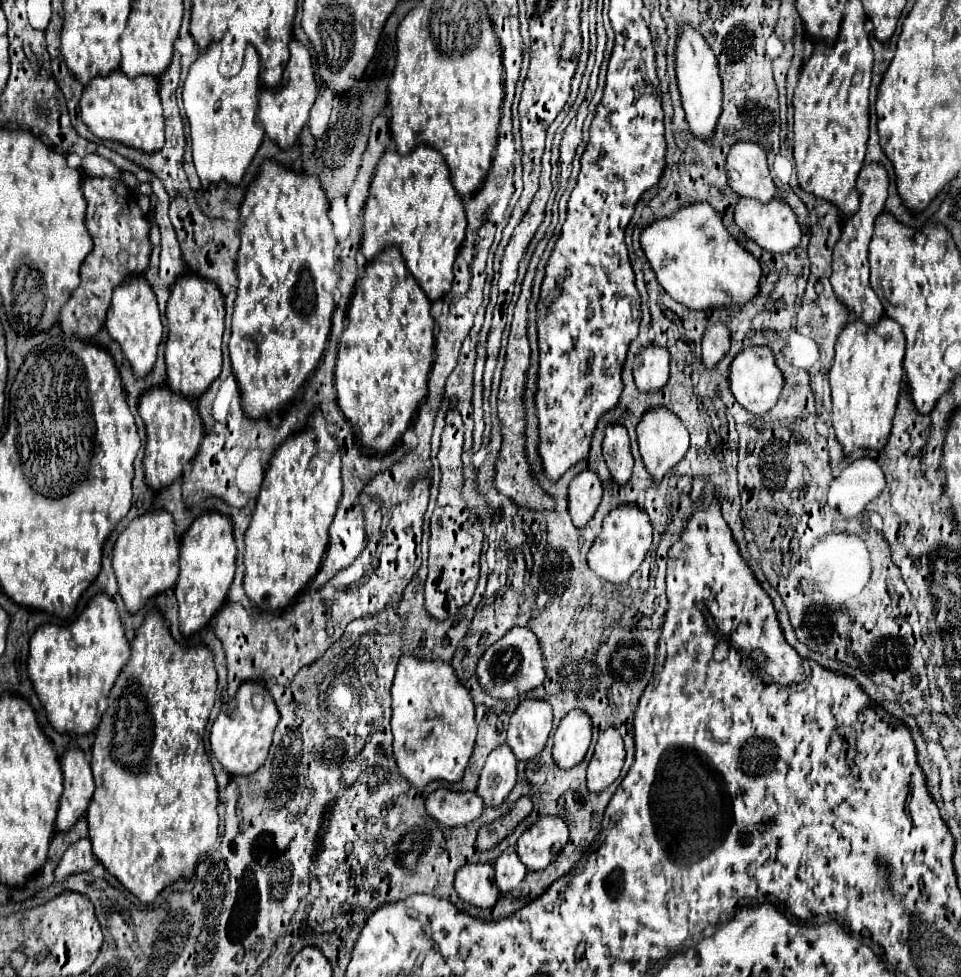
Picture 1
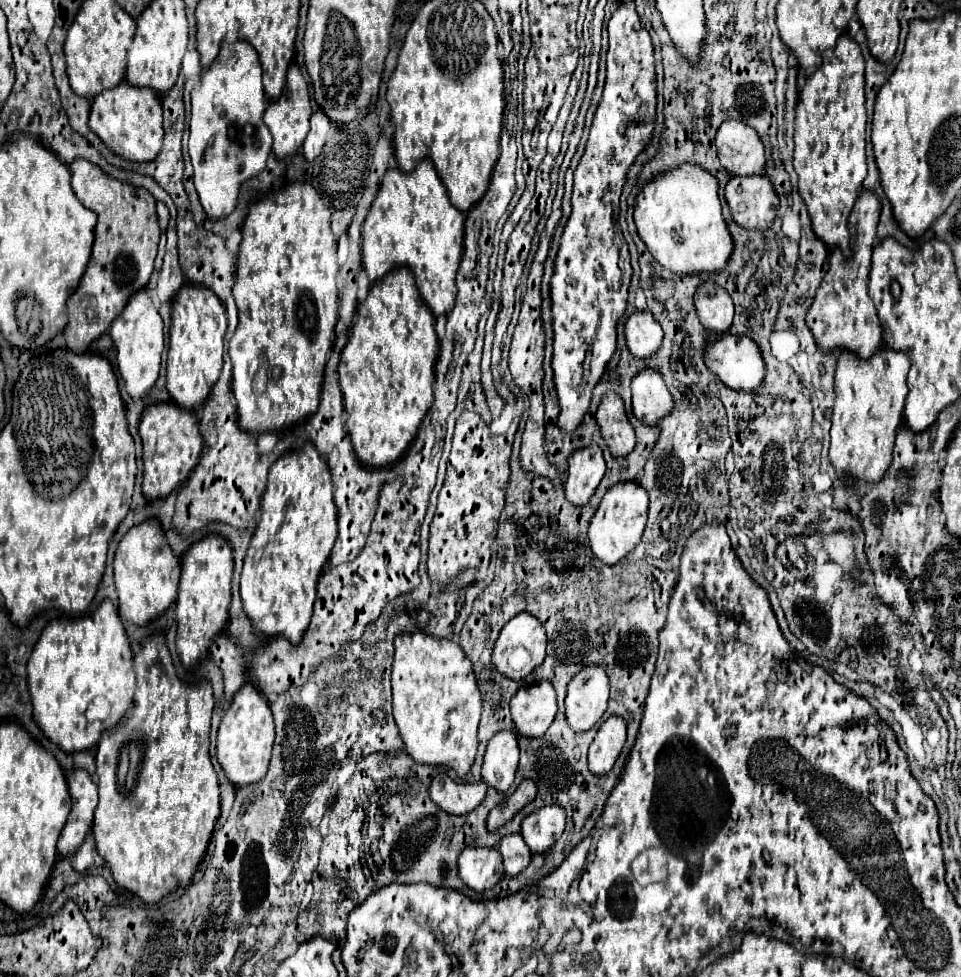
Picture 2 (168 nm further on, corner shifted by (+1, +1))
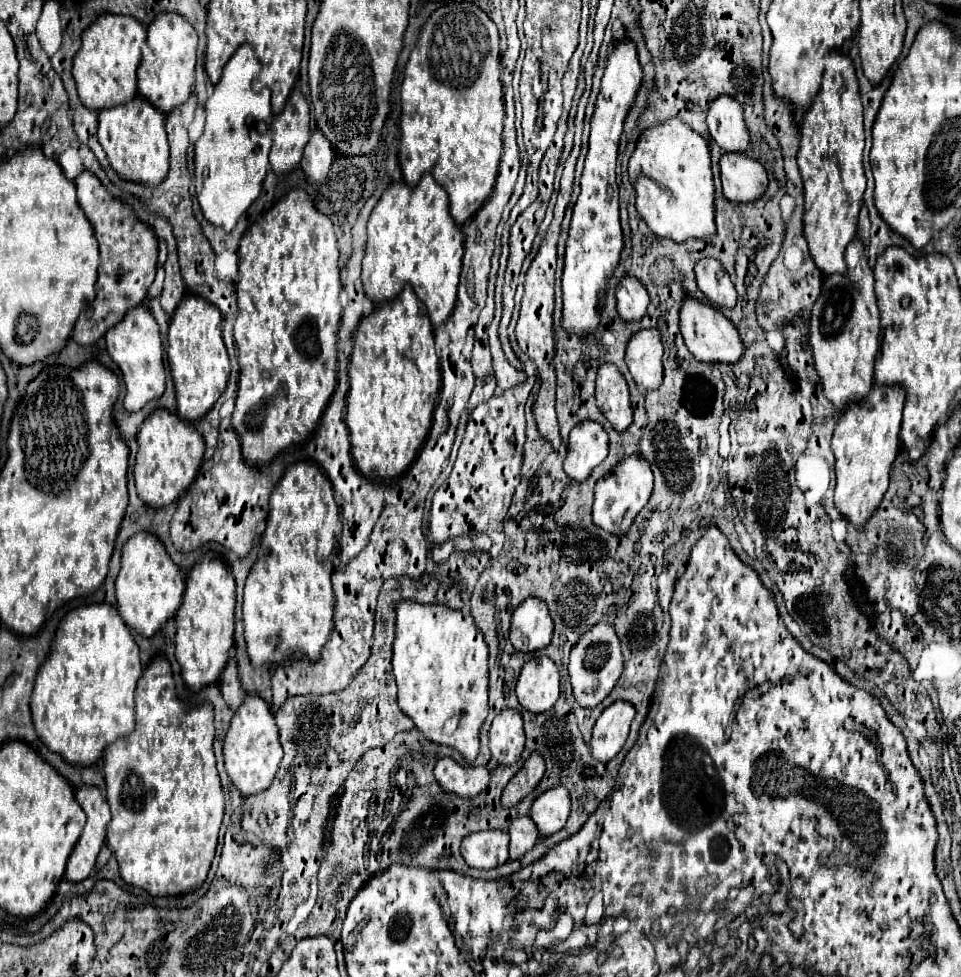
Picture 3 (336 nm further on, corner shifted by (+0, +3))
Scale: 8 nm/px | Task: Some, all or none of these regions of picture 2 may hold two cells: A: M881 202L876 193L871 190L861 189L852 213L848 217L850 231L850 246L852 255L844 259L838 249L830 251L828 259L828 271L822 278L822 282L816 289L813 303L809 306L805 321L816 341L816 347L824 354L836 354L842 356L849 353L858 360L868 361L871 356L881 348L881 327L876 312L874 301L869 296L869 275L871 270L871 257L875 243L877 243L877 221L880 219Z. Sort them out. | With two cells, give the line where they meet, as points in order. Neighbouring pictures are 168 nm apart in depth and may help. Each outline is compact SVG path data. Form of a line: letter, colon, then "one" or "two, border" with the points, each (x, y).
A: one

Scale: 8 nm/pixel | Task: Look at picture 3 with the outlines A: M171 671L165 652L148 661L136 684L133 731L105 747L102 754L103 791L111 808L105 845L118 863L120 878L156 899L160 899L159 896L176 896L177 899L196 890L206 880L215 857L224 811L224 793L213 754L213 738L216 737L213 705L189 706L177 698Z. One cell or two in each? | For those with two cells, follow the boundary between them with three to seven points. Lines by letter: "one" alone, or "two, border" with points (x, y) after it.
A: one

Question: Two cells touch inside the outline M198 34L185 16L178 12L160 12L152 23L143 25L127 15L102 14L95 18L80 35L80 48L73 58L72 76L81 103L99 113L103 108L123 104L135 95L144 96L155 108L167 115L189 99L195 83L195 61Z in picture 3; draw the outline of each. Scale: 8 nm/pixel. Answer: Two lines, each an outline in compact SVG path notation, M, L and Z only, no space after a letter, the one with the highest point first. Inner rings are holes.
M160 12L147 25L147 39L136 72L138 95L144 96L155 108L164 112L164 115L180 107L193 93L197 35L189 20L178 15L178 12Z
M102 14L80 35L80 48L73 58L72 76L81 103L99 113L138 95L136 72L141 62L147 26L127 15Z

